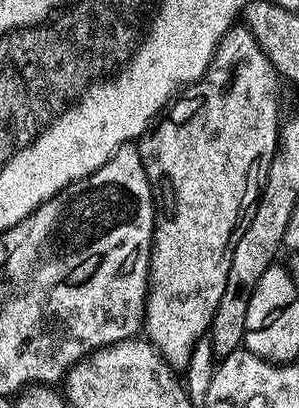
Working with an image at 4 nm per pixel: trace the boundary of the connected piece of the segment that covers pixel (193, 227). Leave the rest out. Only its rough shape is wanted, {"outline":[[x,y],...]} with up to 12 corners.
{"outline":[[236,22],[136,141],[144,336],[209,333],[278,148],[278,71]]}

